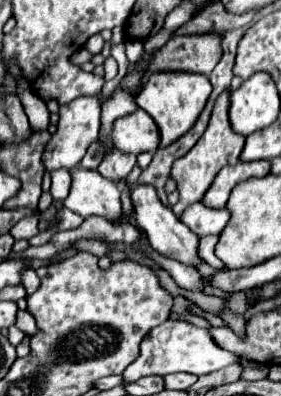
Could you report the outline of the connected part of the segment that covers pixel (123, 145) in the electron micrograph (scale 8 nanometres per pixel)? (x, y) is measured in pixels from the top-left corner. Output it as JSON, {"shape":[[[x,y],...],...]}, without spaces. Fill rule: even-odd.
{"shape":[[[141,108],[127,114],[127,118],[115,120],[111,138],[121,152],[155,152],[159,146],[159,130],[153,118]]]}

